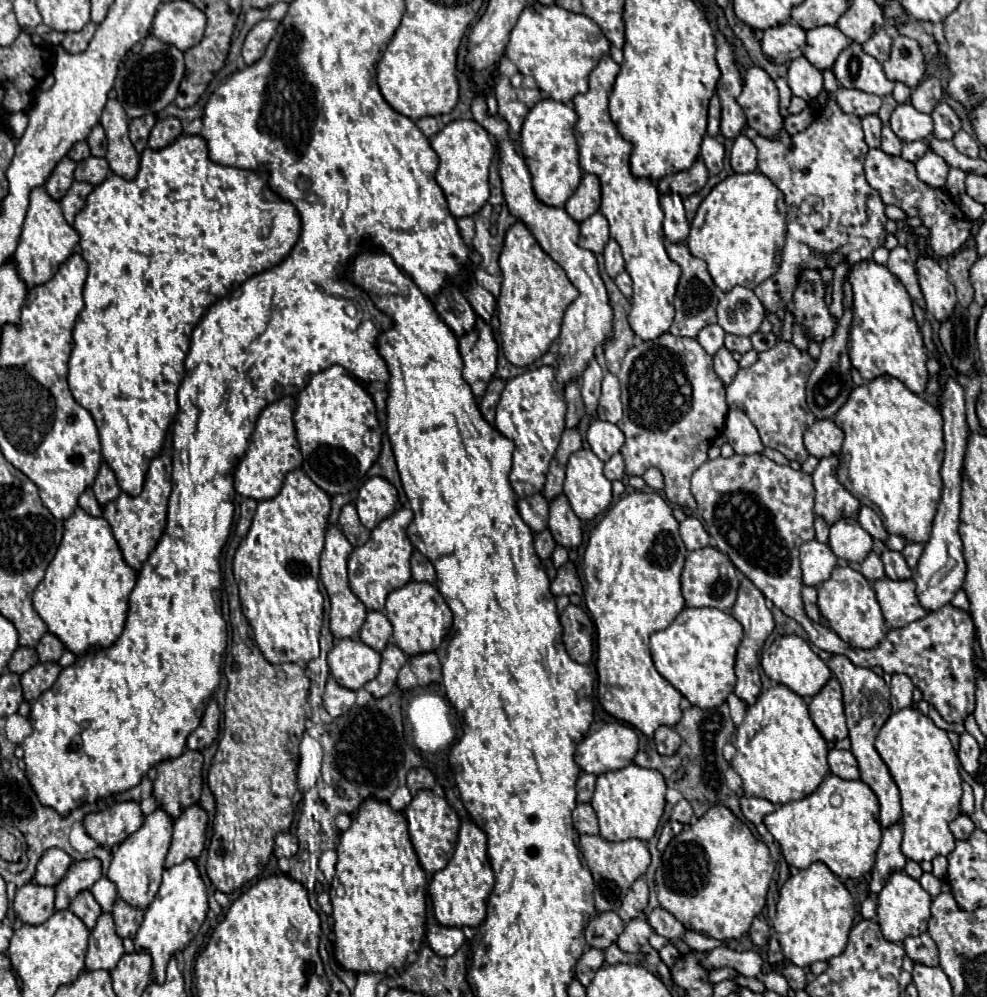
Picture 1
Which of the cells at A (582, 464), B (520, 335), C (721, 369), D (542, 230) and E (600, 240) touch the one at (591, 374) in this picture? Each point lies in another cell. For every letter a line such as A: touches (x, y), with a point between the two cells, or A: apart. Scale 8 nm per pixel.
A: apart
B: apart
C: apart
D: touches (585, 368)
E: apart

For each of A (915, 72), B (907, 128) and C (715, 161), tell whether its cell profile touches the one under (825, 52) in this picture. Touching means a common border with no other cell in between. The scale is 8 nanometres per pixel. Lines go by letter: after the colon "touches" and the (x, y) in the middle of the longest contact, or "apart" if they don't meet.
A: apart
B: apart
C: apart

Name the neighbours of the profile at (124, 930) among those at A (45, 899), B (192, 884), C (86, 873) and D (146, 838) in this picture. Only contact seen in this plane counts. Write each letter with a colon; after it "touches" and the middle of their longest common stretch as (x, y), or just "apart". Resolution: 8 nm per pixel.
A: apart
B: touches (140, 924)
C: apart
D: touches (131, 904)

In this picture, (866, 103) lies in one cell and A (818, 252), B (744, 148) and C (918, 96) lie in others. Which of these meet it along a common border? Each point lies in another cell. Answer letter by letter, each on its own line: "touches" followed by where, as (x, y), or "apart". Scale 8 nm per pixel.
A: touches (843, 110)
B: apart
C: apart

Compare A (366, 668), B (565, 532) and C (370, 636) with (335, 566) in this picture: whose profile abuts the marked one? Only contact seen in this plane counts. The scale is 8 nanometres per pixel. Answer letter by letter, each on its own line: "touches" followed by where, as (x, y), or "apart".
A: touches (347, 637)
B: apart
C: touches (362, 624)

